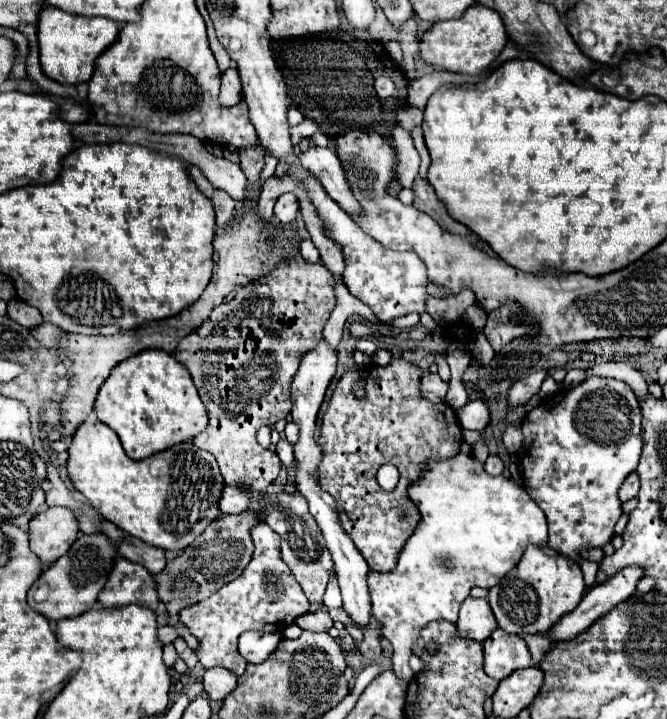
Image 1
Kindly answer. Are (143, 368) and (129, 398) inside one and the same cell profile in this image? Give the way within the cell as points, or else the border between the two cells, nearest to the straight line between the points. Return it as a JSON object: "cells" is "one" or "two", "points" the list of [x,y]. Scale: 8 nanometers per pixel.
{"cells":"one","points":[[137,386]]}

